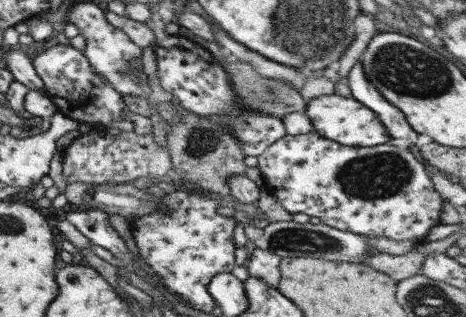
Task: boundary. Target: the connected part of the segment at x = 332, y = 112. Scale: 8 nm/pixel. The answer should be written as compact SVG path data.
M322 95L307 101L304 111L313 125L314 131L318 132L326 139L332 139L346 146L354 147L374 147L375 145L387 144L390 141L388 133L376 119L368 107L358 103L357 99L344 97L342 95Z

